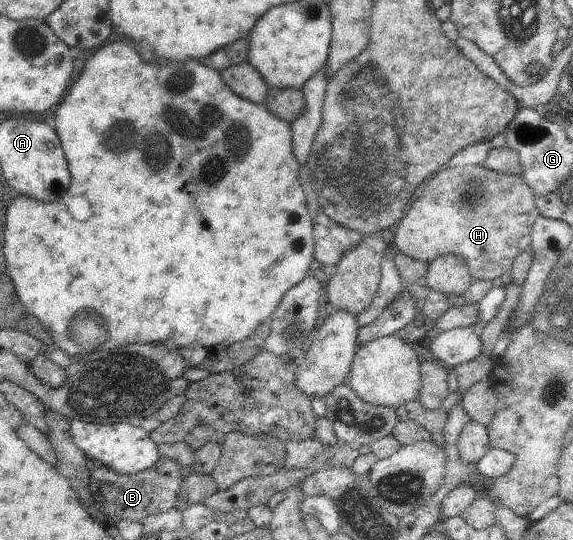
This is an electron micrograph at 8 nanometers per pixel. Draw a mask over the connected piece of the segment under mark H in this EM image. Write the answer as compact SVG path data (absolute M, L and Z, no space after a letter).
M477 165L445 166L432 178L422 191L417 193L404 218L401 218L394 231L391 248L413 259L432 262L444 255L461 256L468 265L471 280L492 281L500 278L513 267L514 259L529 246L531 232L539 217L535 205L535 194L522 174L509 175Z

